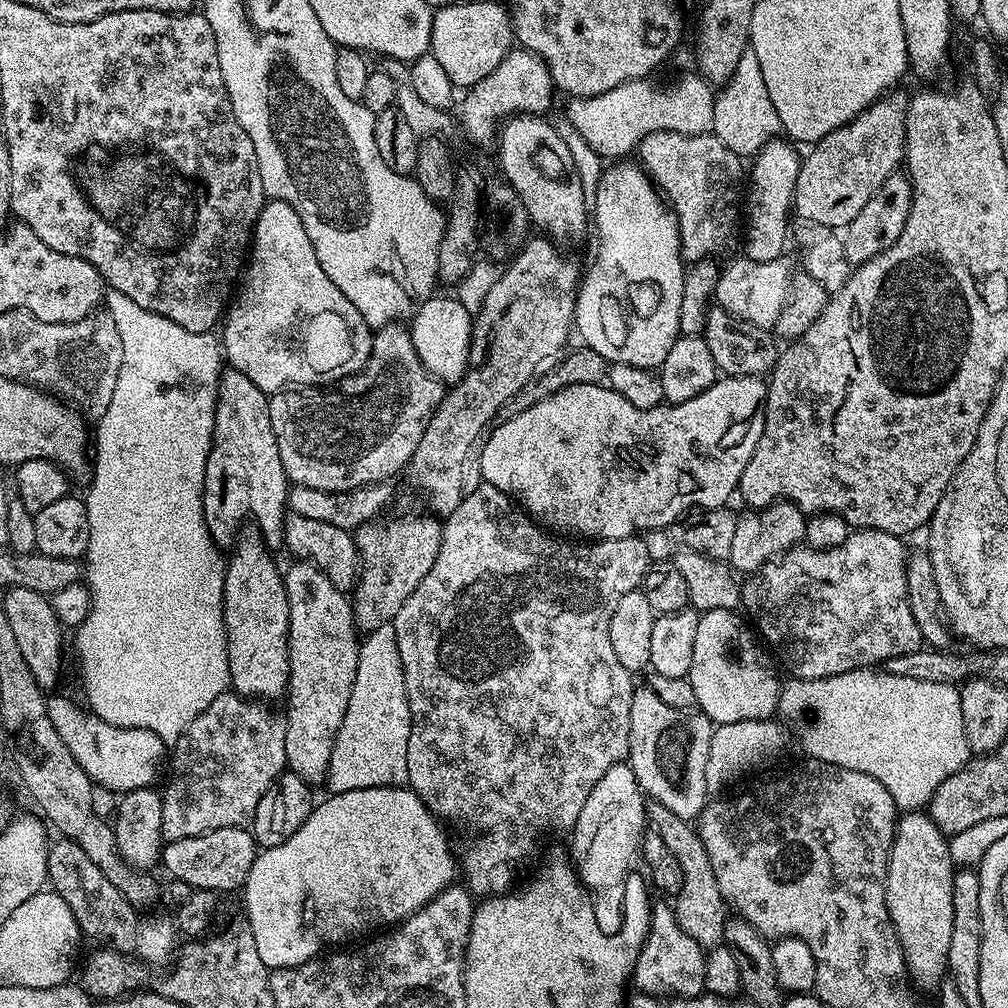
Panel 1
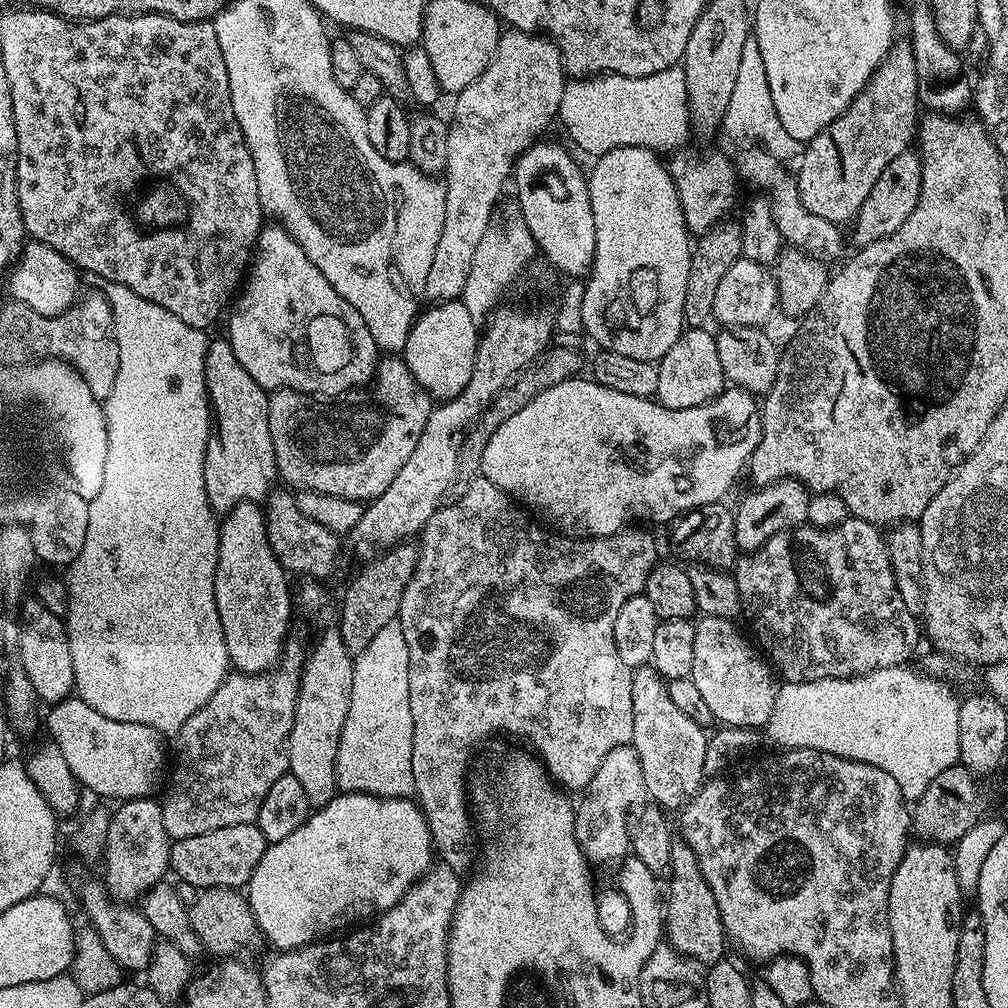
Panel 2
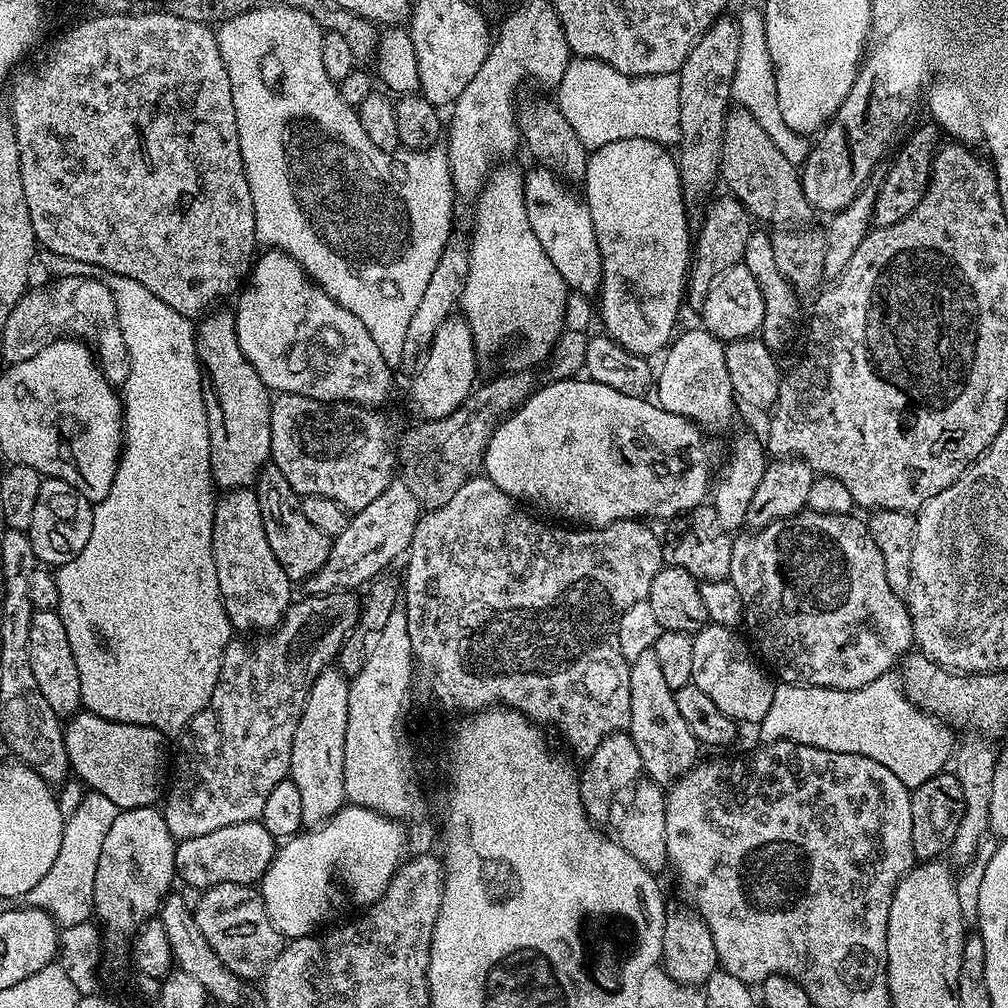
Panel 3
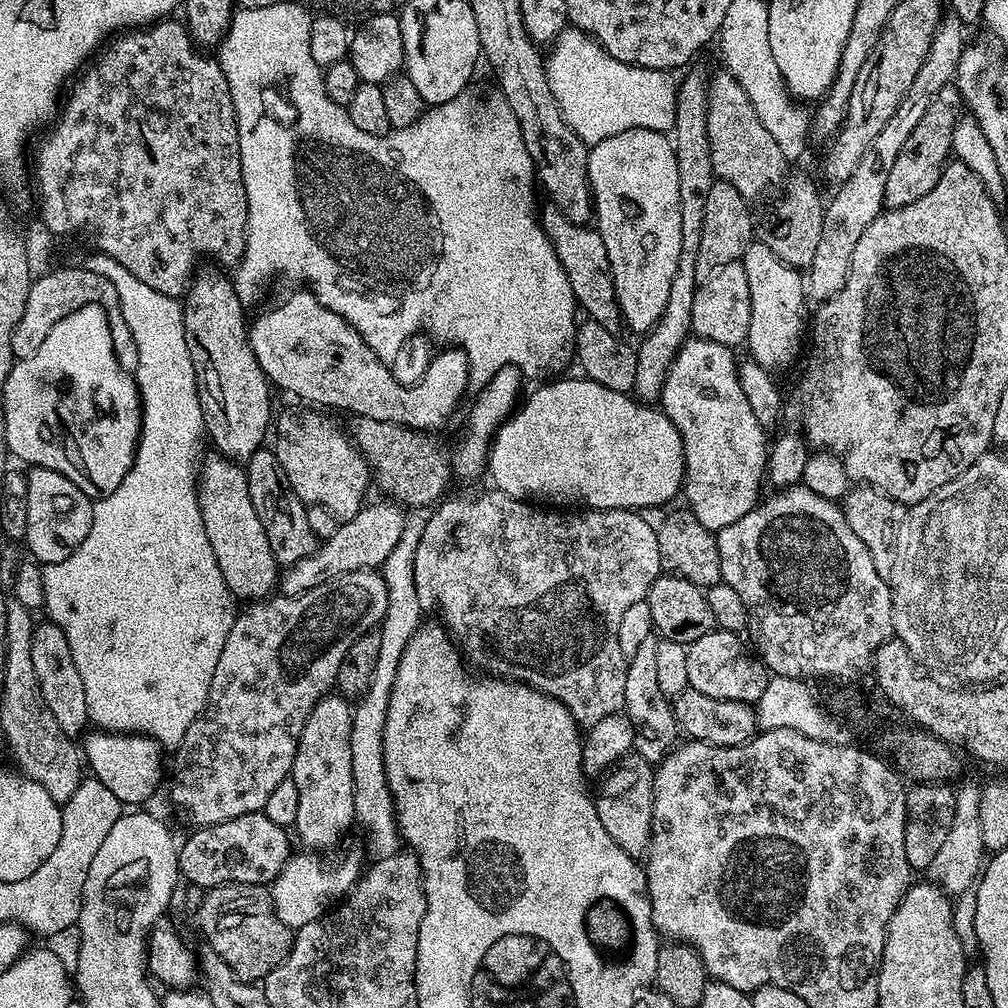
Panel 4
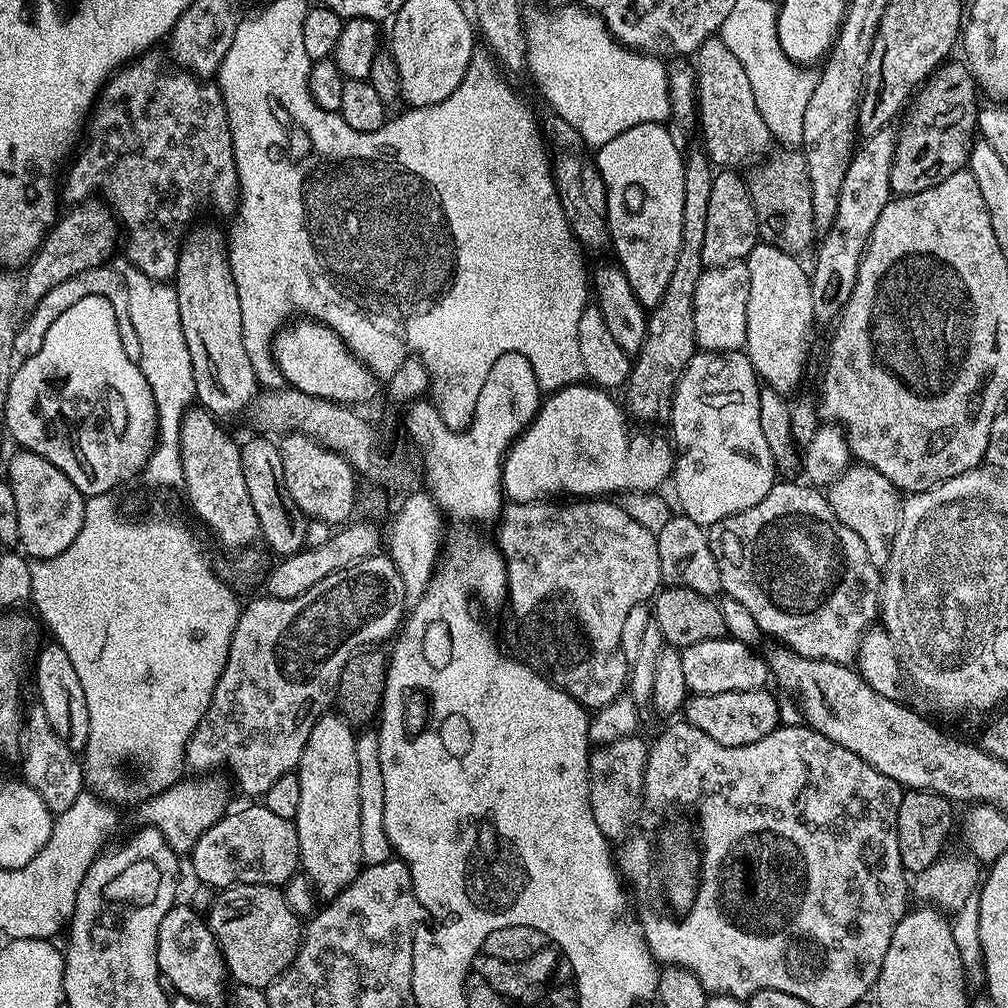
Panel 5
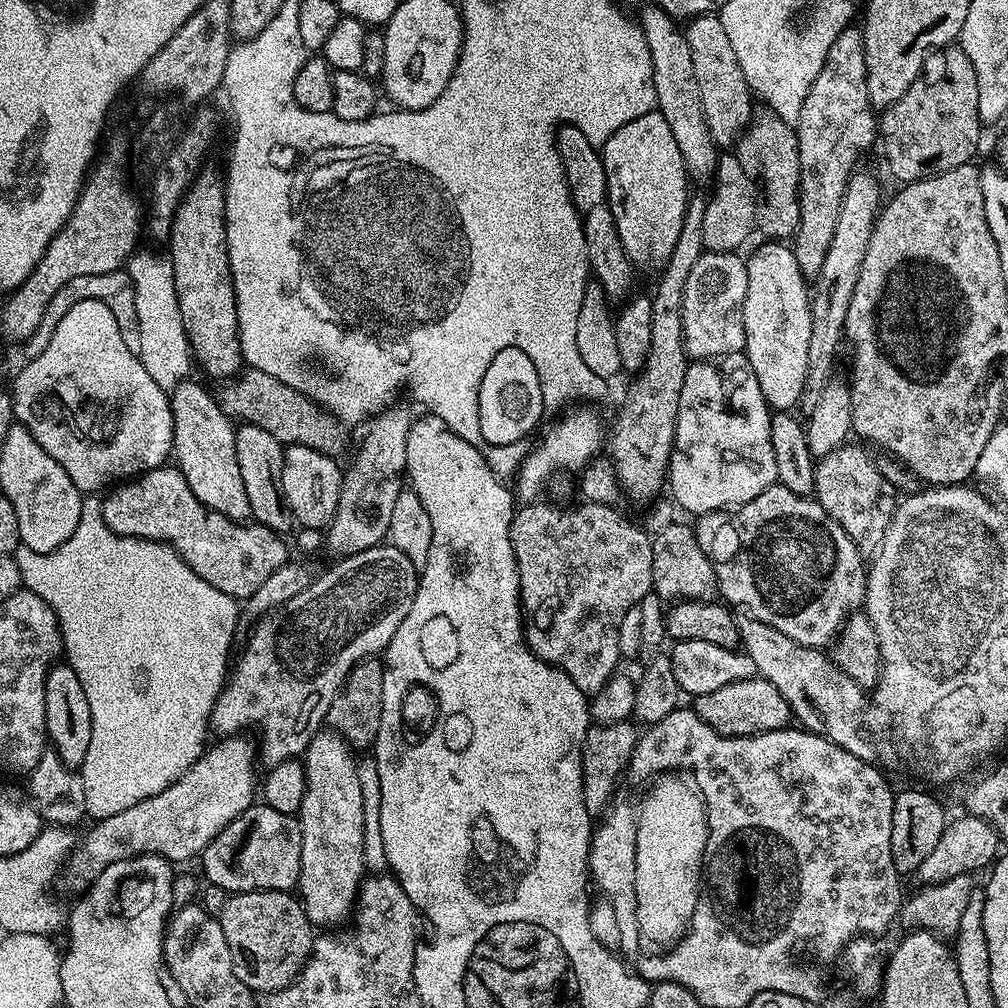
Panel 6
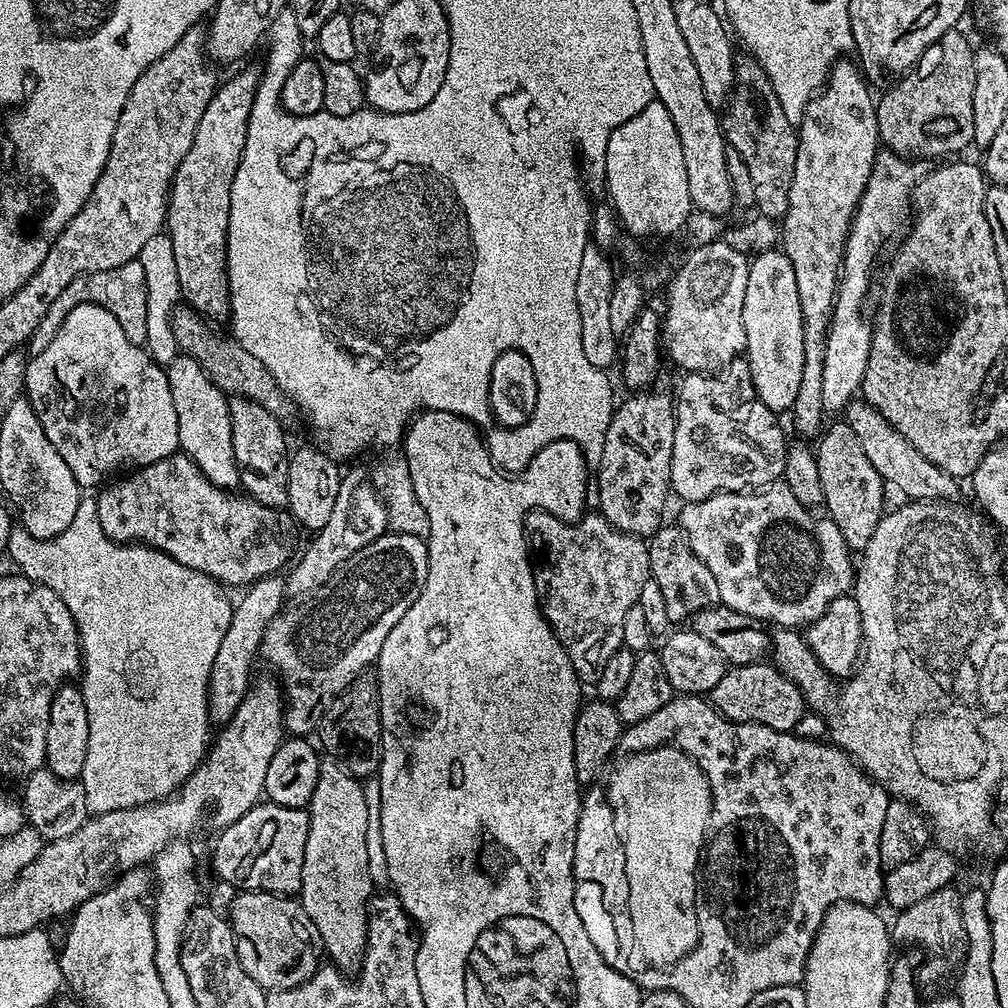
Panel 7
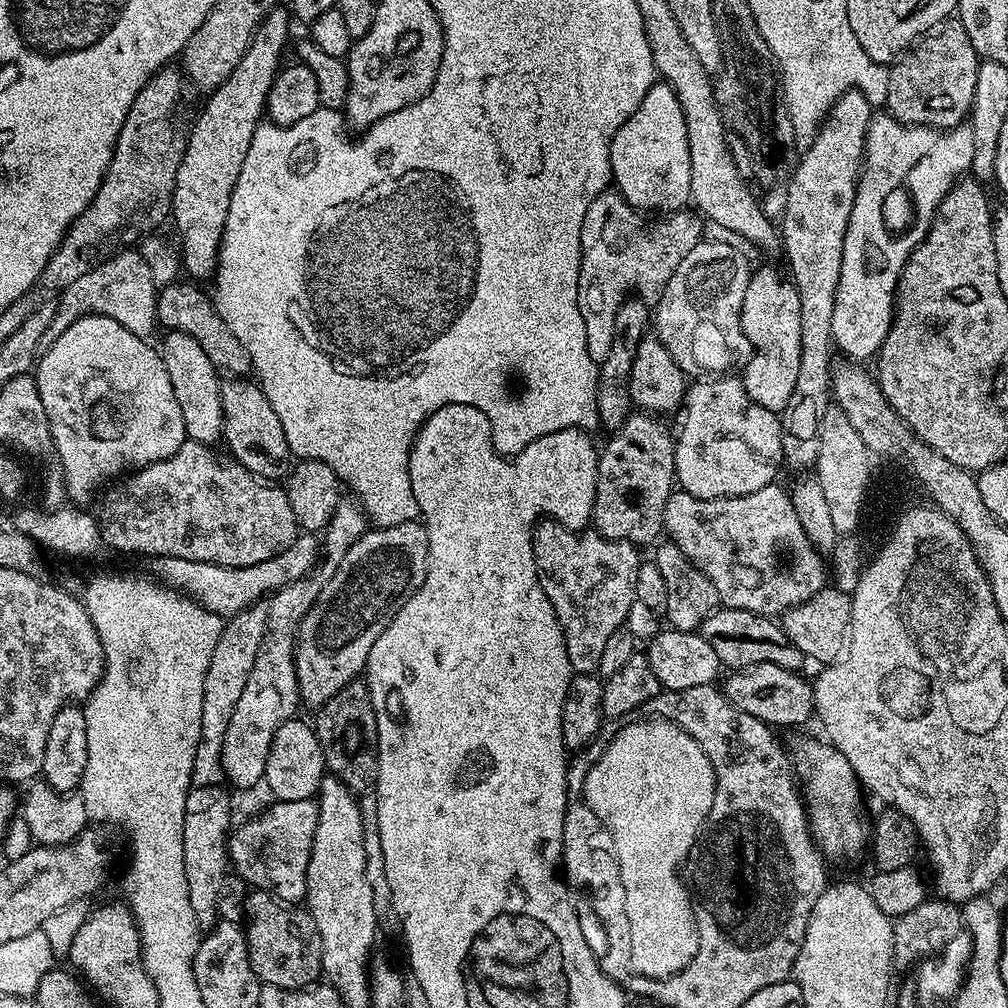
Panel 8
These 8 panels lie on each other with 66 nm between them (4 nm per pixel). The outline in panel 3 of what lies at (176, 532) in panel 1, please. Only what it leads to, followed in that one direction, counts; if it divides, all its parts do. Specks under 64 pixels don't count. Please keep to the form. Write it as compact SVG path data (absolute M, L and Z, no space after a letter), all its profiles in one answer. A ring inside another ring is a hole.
M101 271L98 278L112 291L118 326L122 330L122 339L126 342L130 354L130 374L122 385L124 442L120 453L120 467L116 469L114 482L106 498L102 498L93 507L93 525L86 546L72 561L55 569L58 586L58 606L55 611L59 612L62 626L66 626L66 634L70 637L70 650L74 650L74 662L78 662L78 674L82 682L80 702L87 711L119 723L154 727L165 734L180 734L202 711L206 702L210 702L210 694L214 694L214 686L218 682L222 654L234 638L234 629L224 609L222 594L218 590L218 570L214 570L212 523L217 497L212 496L214 481L210 462L210 434L200 381L200 363L196 357L196 329L189 317L178 314L178 310L170 310L170 306L166 306L162 298L146 290L142 282L134 282L134 278L106 271Z

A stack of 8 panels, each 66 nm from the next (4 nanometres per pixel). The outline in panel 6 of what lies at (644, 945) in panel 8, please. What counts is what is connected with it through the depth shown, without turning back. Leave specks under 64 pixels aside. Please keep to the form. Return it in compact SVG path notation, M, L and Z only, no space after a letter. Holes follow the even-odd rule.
M664 774L659 778L651 781L652 789L644 796L640 808L638 804L638 815L636 818L636 873L634 874L634 890L636 891L636 913L638 914L638 922L640 923L640 931L645 937L648 936L654 943L660 944L656 946L672 946L677 940L682 939L684 933L688 931L692 925L694 918L694 910L696 903L700 897L700 889L702 887L702 873L704 870L704 851L706 850L706 842L708 841L708 812L704 808L704 798L696 791L695 787L687 779L683 780L680 774Z

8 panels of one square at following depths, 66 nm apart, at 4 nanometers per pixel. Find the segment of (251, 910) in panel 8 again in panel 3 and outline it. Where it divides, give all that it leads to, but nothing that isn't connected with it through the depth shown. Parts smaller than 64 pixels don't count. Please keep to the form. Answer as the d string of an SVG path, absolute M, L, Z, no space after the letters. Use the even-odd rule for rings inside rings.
M219 884L207 889L203 893L201 901L198 902L195 916L203 937L210 942L215 953L218 954L226 967L245 982L259 981L270 966L270 962L274 962L274 958L278 958L278 954L284 949L285 941L279 930L270 922L259 891L251 884Z

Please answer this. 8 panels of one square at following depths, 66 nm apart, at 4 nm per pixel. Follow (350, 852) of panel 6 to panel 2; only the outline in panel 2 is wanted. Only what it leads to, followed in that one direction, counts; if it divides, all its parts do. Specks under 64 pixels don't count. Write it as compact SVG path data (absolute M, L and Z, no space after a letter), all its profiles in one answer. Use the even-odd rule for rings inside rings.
M332 630L322 633L320 641L310 648L304 668L300 671L294 726L290 726L288 739L288 770L291 776L298 778L312 806L329 804L338 794L338 744L342 738L342 726L346 722L346 710L350 710L350 686L354 682L353 659L339 631Z

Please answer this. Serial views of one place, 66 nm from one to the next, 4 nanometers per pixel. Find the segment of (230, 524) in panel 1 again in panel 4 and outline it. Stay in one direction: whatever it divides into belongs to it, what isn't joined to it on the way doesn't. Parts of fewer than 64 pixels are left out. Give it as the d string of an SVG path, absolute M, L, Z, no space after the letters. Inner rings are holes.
M204 266L197 271L193 281L188 286L188 291L182 300L182 307L184 309L184 329L186 330L186 346L190 350L190 358L194 362L194 374L196 375L196 385L200 391L200 405L204 411L204 427L206 429L207 439L212 439L212 444L219 455L237 462L246 462L255 452L261 451L262 445L260 444L264 440L264 435L269 435L270 425L274 420L274 411L272 412L272 400L268 397L268 391L270 391L270 385L268 383L268 376L262 370L262 366L258 366L258 358L254 358L254 350L250 346L248 341L249 323L244 322L244 308L246 308L245 301L238 298L236 293L235 283L231 279L228 280L223 276L225 273L216 266Z

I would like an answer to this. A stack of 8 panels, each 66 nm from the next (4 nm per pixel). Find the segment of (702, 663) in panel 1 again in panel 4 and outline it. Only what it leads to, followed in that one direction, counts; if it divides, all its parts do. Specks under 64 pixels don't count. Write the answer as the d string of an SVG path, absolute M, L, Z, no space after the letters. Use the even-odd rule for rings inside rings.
M713 630L710 634L698 638L698 642L689 644L686 654L688 687L702 690L702 694L710 694L710 698L755 705L756 701L762 698L762 692L766 690L770 673L753 655L749 645L744 645L740 639L737 633Z

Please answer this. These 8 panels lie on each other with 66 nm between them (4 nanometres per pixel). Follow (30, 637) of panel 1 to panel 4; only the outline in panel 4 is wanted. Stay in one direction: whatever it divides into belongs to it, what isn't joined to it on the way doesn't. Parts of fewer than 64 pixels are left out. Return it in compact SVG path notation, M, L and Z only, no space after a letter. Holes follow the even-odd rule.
M37 623L32 630L34 674L38 674L42 698L46 698L46 706L50 706L58 726L62 726L62 734L73 738L83 737L86 732L84 727L88 728L90 721L86 690L82 690L82 674L78 674L78 666L74 666L74 654L70 654L70 642L66 642L66 634L56 624L43 623Z

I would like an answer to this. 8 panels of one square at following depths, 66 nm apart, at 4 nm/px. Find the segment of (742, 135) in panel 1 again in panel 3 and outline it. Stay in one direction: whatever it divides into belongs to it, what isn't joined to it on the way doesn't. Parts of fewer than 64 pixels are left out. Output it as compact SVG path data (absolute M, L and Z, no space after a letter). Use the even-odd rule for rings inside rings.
M759 7L748 8L741 16L735 17L738 34L738 68L734 70L732 83L732 100L741 108L745 108L754 118L754 122L766 130L775 146L778 146L783 157L794 165L802 166L807 161L810 140L807 135L795 132L782 118L782 110L778 110L778 86L774 66L770 62L770 50L766 50L766 30L764 14Z

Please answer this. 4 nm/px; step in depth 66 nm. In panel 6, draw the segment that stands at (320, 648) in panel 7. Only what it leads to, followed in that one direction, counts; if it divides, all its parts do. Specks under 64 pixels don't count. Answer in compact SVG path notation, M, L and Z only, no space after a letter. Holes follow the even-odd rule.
M392 543L376 544L370 550L362 550L358 554L345 556L337 559L337 561L337 564L329 572L324 572L321 576L317 575L313 579L312 585L306 590L302 590L302 594L290 598L290 602L286 602L281 608L275 609L255 621L253 628L256 629L249 634L248 641L245 642L244 649L240 652L240 657L237 660L235 657L234 667L229 671L225 686L221 690L215 706L212 707L210 728L213 733L217 732L217 737L235 736L248 730L244 728L254 726L260 728L258 756L263 763L265 760L265 765L281 764L287 760L303 757L304 752L308 749L309 742L315 738L317 732L321 731L322 725L327 721L330 706L334 702L336 695L340 693L340 688L344 685L344 679L350 674L350 670L358 661L367 660L383 653L384 649L388 647L390 638L394 638L394 630L398 630L398 626L402 626L402 618L406 618L406 614L414 602L414 594L418 583L417 565L413 564L411 558L402 550L395 548Z

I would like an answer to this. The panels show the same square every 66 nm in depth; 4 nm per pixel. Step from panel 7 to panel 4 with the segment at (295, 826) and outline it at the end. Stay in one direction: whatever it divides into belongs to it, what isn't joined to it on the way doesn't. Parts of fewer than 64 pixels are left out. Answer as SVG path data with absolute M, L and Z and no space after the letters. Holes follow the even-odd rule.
M264 811L242 814L211 828L197 827L188 841L179 845L180 875L188 884L209 889L222 884L271 885L286 866L294 847L288 841L289 829L270 822Z

